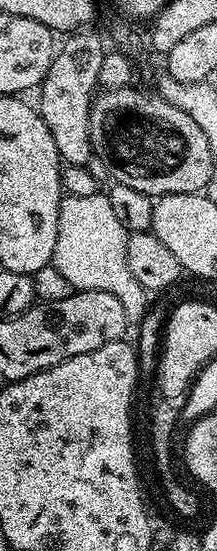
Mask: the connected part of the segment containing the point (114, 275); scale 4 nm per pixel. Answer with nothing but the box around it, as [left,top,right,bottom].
[51,193,150,325]

